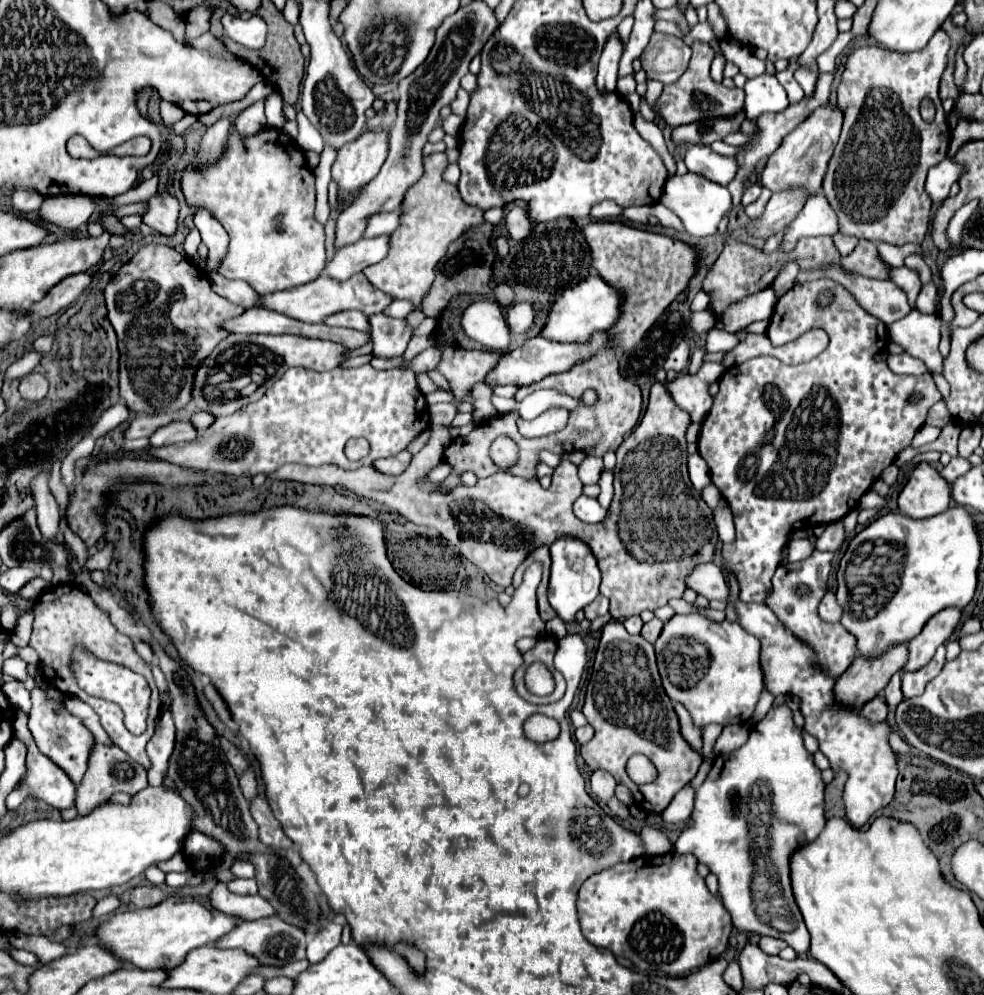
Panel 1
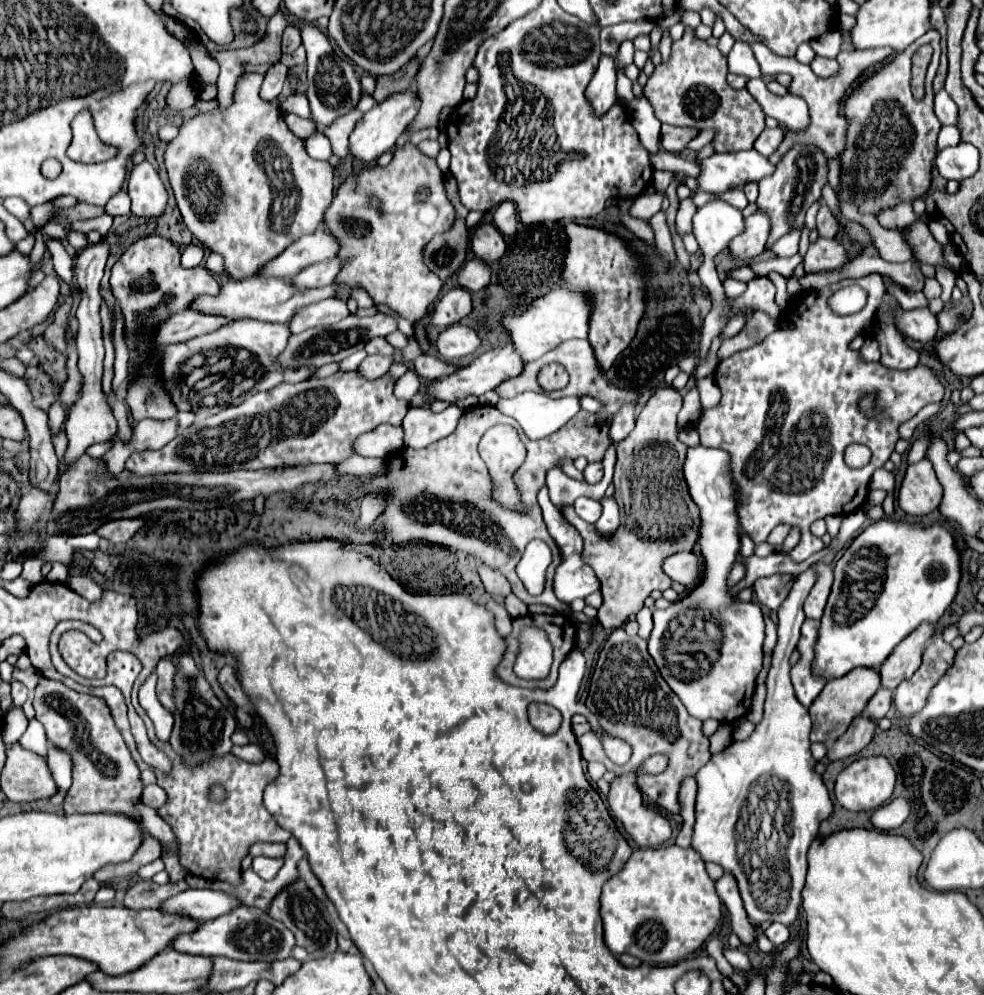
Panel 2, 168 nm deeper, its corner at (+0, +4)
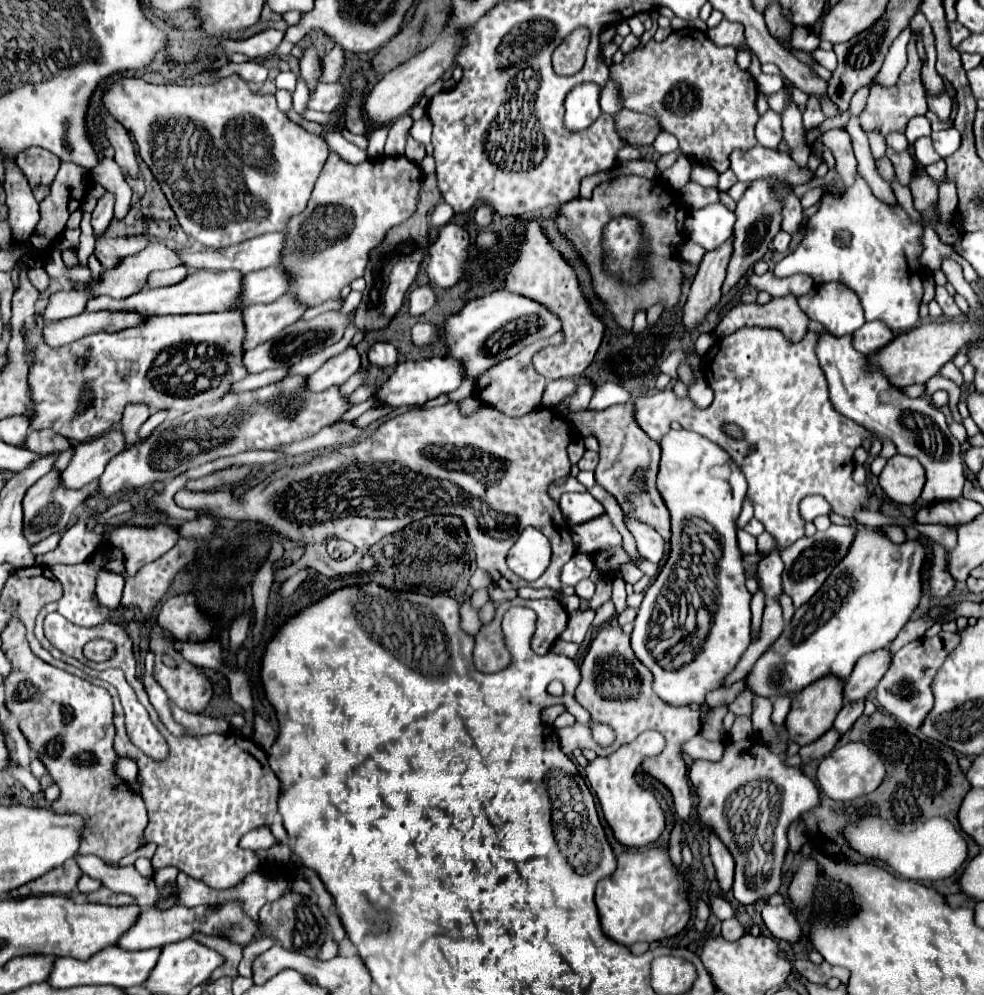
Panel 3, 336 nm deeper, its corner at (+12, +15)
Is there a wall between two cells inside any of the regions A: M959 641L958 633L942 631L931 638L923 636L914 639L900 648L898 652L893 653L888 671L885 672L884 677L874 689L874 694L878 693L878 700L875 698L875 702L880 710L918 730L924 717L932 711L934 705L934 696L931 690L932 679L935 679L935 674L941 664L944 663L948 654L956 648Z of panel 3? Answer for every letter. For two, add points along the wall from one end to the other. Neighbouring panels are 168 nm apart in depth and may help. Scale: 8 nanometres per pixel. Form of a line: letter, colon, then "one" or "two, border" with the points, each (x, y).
A: one

